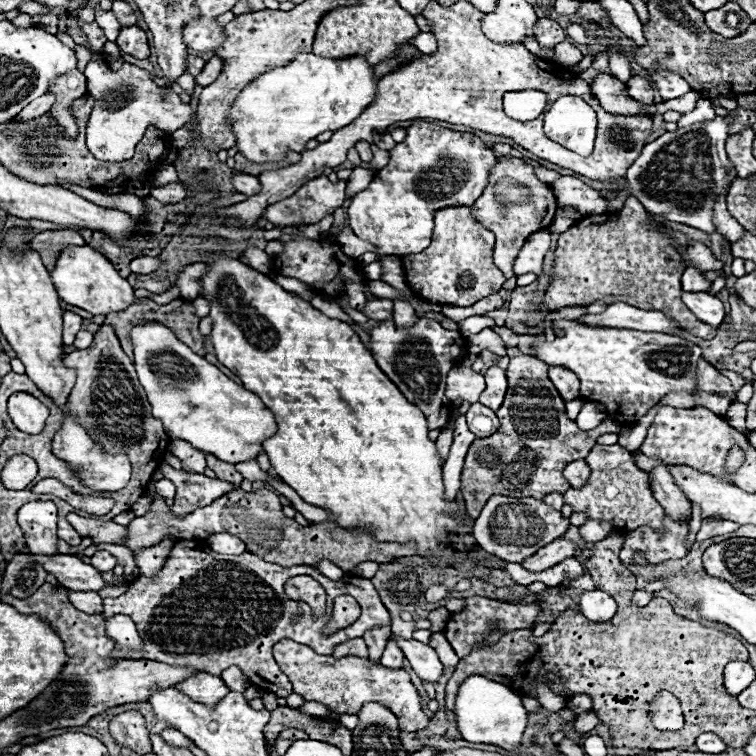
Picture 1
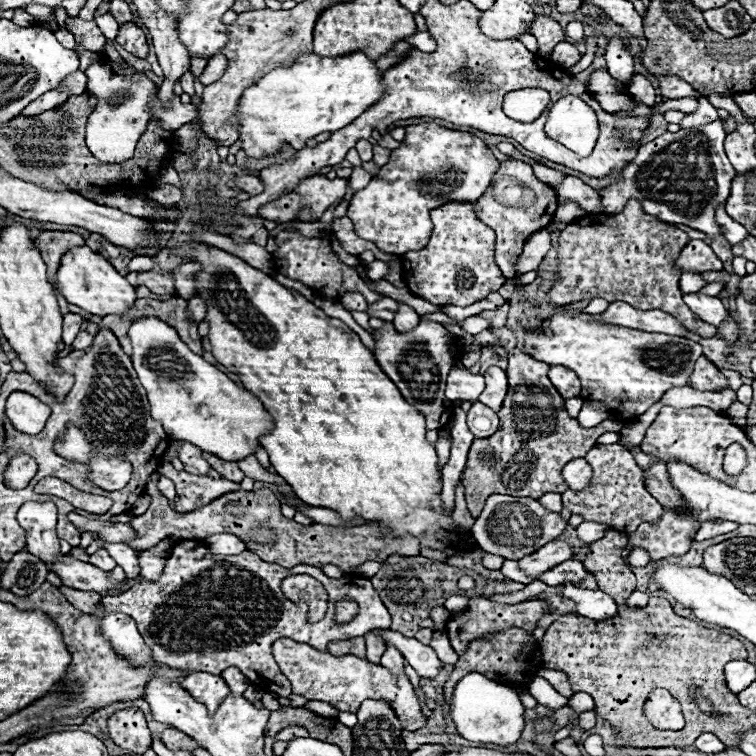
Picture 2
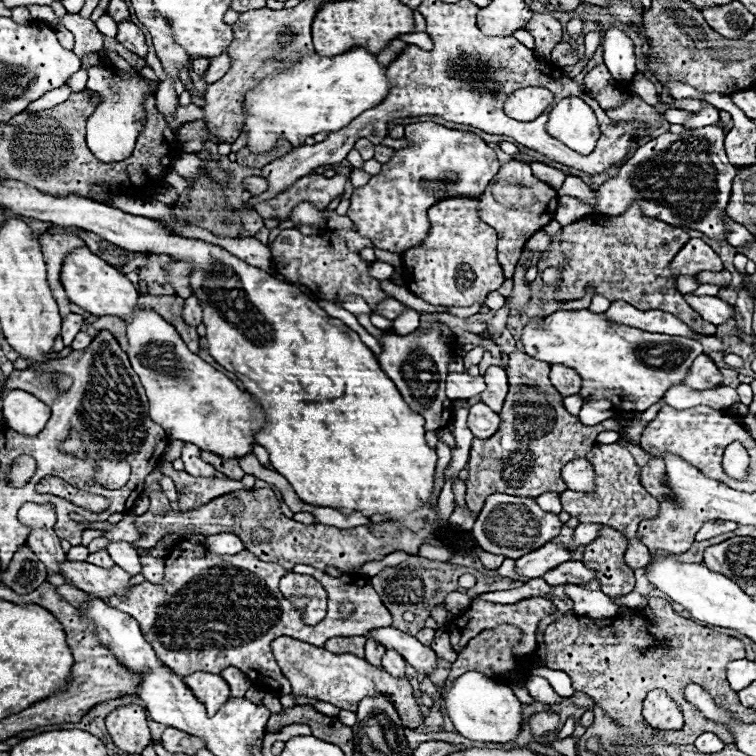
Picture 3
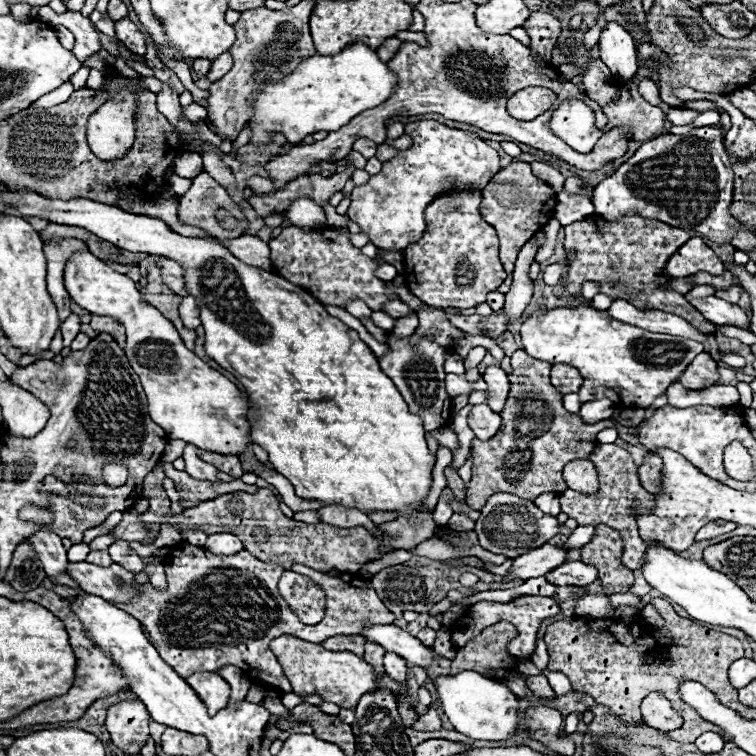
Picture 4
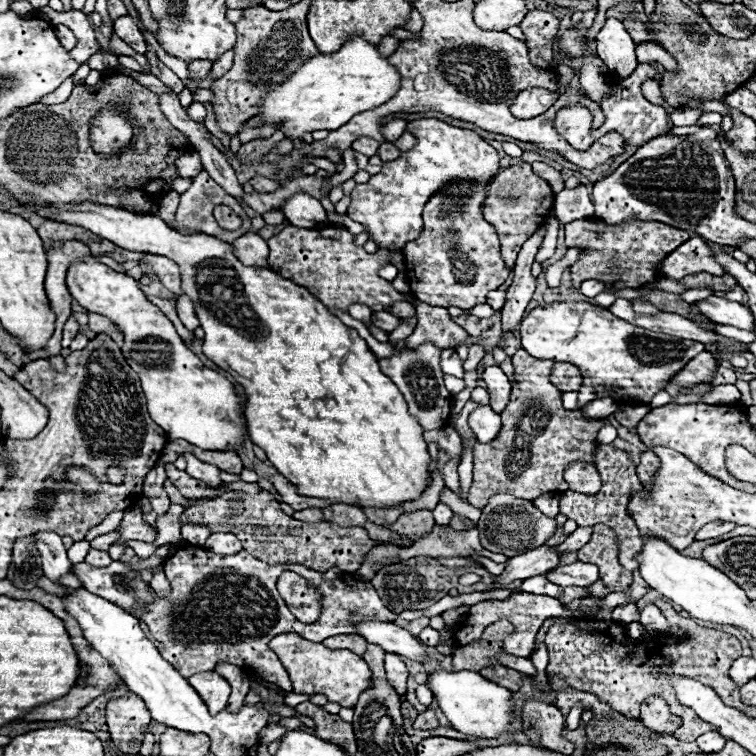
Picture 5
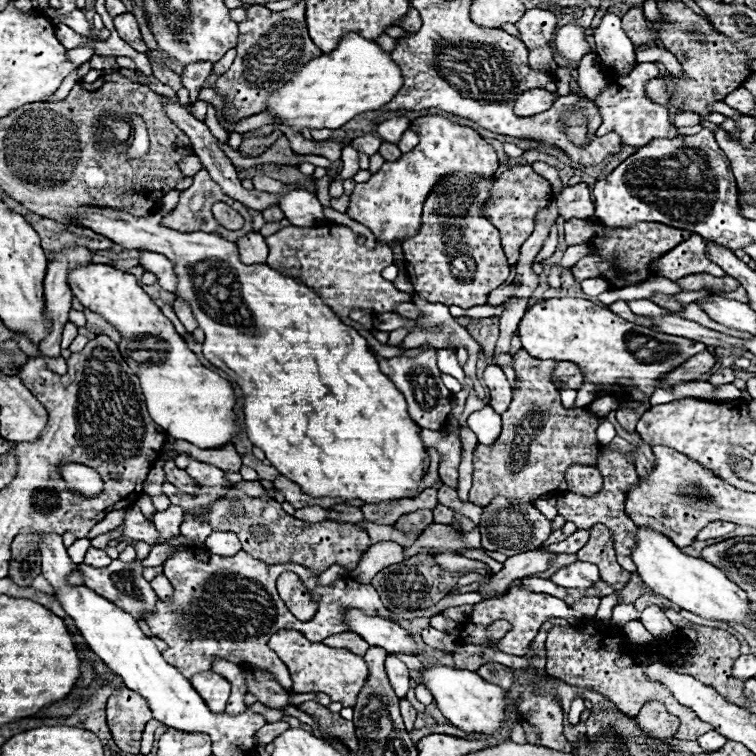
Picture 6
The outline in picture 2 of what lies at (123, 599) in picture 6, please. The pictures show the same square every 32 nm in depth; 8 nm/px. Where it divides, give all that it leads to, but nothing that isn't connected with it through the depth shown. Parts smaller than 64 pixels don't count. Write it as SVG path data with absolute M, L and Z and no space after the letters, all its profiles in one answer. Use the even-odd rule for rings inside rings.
M70 556L56 558L56 562L46 564L50 572L54 572L64 586L70 586L74 590L84 590L84 592L106 592L114 588L122 588L126 584L126 574L120 566L116 566L112 572L104 572L88 562L80 562Z

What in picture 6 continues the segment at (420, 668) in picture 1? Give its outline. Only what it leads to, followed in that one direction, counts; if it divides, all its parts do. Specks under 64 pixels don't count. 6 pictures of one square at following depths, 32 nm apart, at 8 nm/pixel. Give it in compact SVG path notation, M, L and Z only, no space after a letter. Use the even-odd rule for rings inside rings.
M348 608L346 622L352 632L360 634L370 646L380 646L390 654L408 654L418 656L418 646L412 640L410 632L400 628L392 620L382 620L378 616L366 616L360 610Z

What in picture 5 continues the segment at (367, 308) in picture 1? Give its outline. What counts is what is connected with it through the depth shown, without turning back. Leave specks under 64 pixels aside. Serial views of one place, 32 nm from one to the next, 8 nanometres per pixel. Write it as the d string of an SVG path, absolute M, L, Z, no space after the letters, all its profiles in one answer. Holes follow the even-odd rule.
M394 302L388 312L392 316L398 316L398 318L410 318L410 316L416 316L416 310L408 304L408 302Z

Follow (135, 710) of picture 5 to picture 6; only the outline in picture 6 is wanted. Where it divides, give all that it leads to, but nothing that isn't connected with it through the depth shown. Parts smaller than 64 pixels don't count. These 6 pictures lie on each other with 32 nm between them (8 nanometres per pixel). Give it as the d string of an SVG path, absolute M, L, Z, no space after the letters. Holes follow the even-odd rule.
M120 688L116 696L108 698L106 714L116 746L120 746L124 752L138 754L142 732L152 720L146 700L128 688Z

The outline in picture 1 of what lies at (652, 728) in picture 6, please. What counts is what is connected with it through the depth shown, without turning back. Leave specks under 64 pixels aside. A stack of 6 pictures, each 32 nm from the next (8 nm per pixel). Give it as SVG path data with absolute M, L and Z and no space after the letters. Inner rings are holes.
M662 692L654 702L652 702L652 712L650 718L654 722L654 726L662 732L670 732L670 730L680 730L684 726L684 718L682 718L682 710L680 710L680 702L676 696Z

